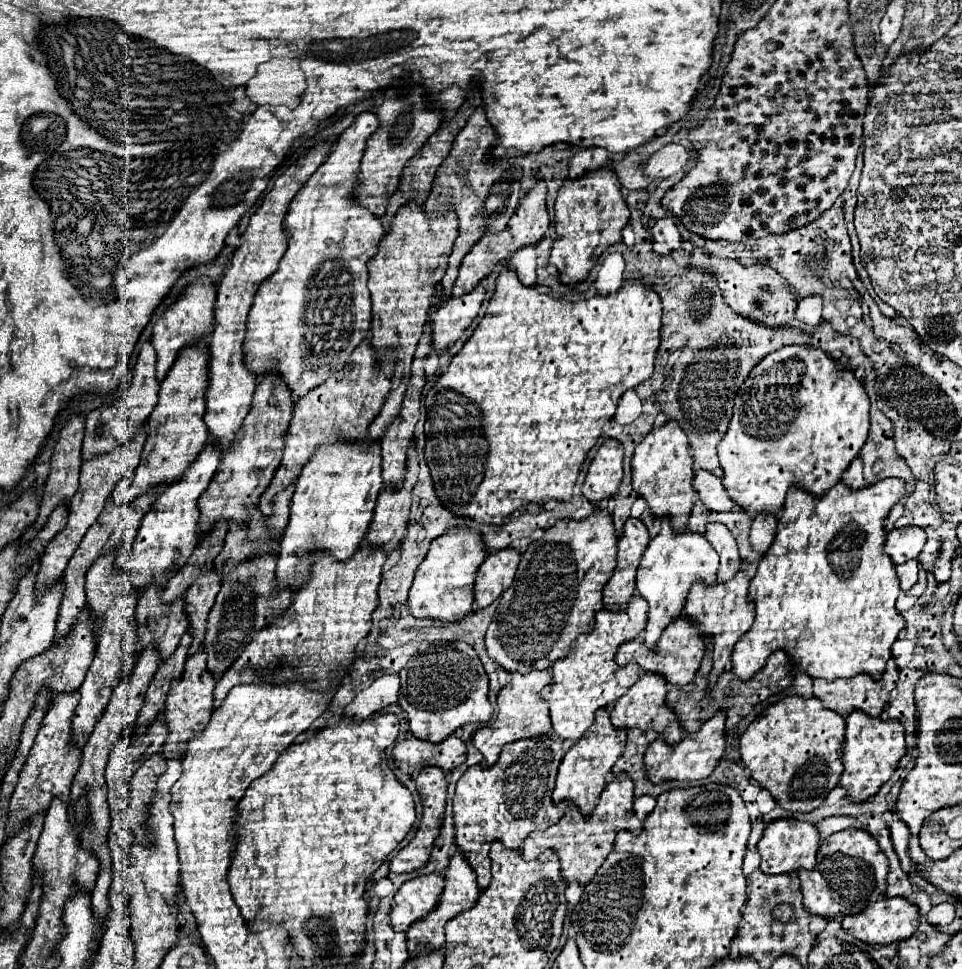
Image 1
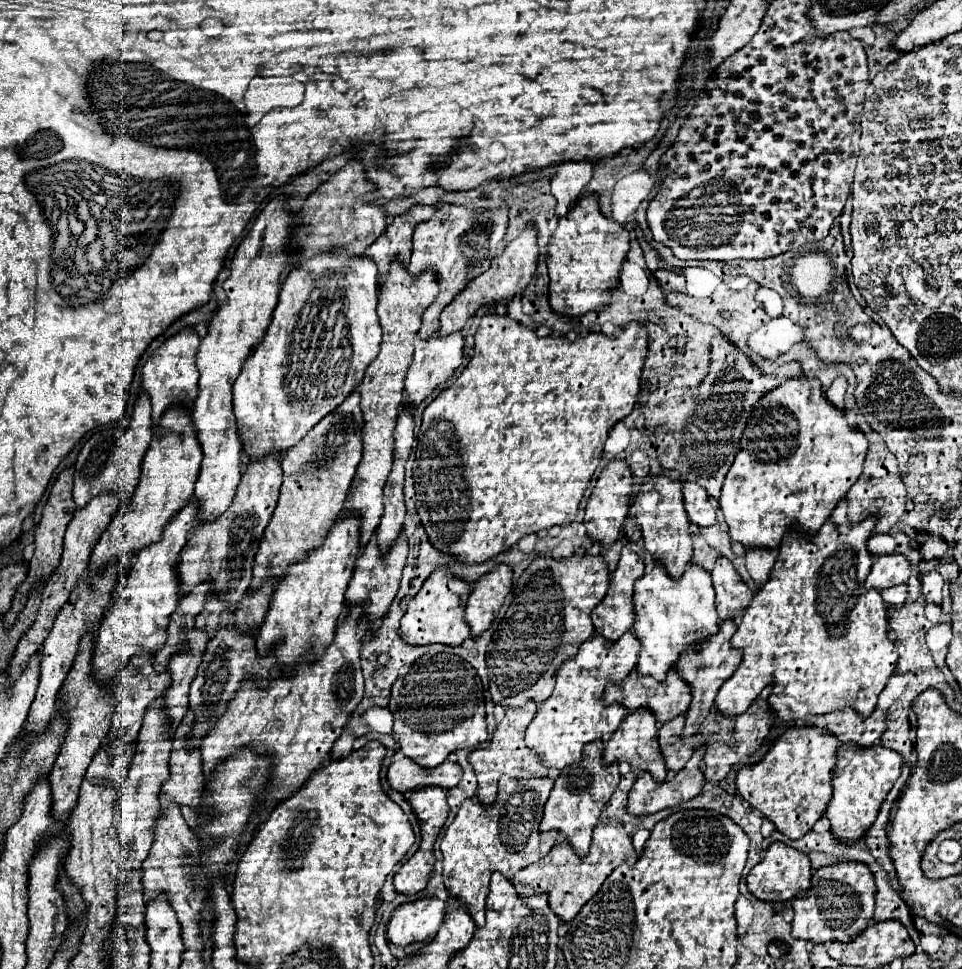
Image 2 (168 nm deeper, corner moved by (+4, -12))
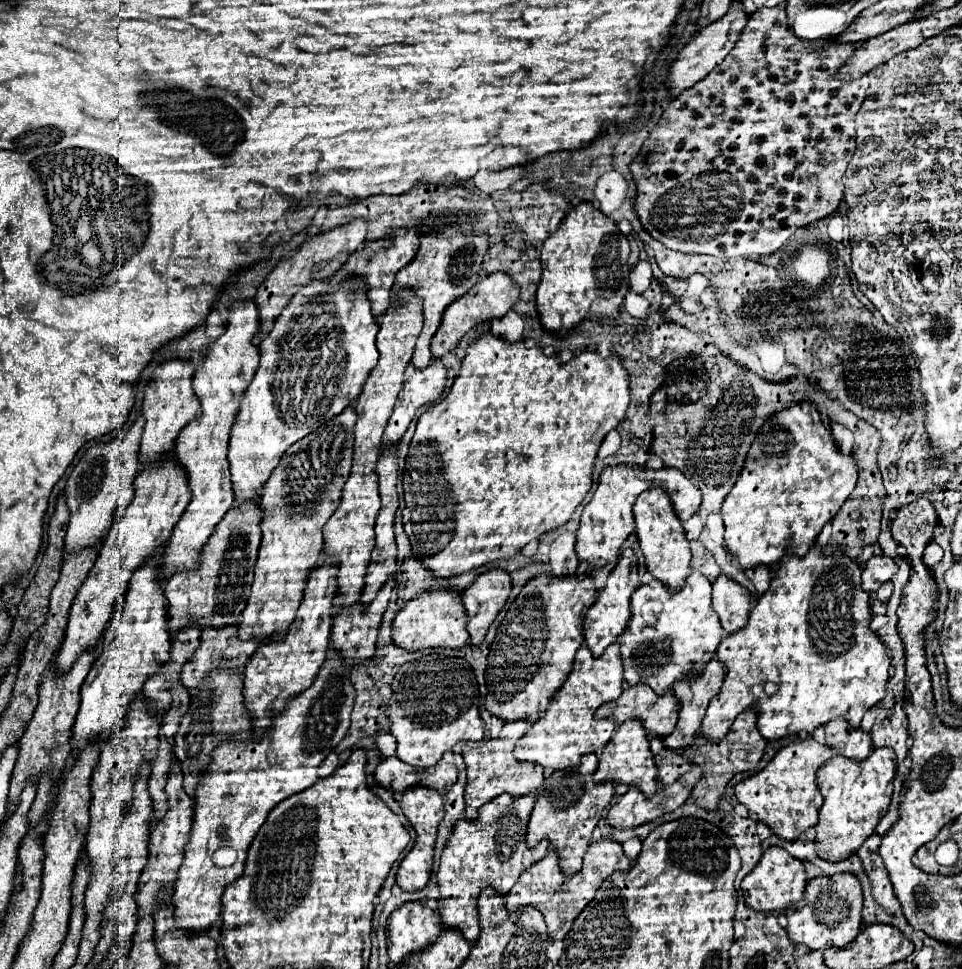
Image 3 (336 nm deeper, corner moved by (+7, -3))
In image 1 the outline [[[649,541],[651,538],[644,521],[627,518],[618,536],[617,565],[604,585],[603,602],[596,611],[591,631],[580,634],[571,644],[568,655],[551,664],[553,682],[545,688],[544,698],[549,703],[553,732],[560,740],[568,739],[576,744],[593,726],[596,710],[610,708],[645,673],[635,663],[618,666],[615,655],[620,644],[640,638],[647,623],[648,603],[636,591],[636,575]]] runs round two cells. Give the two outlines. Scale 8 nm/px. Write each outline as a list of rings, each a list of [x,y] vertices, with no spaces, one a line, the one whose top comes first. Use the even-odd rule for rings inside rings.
[[[627,518],[617,541],[617,565],[603,588],[601,607],[618,611],[625,609],[628,600],[636,592],[636,575],[640,560],[651,541],[644,521]]]
[[[637,591],[628,600],[625,609],[611,611],[600,607],[591,631],[580,634],[571,644],[568,655],[551,664],[553,682],[545,688],[544,698],[549,703],[553,732],[560,740],[568,739],[576,744],[593,726],[596,710],[610,708],[645,673],[635,663],[618,666],[615,655],[620,644],[640,638],[647,623],[647,612],[648,603]]]

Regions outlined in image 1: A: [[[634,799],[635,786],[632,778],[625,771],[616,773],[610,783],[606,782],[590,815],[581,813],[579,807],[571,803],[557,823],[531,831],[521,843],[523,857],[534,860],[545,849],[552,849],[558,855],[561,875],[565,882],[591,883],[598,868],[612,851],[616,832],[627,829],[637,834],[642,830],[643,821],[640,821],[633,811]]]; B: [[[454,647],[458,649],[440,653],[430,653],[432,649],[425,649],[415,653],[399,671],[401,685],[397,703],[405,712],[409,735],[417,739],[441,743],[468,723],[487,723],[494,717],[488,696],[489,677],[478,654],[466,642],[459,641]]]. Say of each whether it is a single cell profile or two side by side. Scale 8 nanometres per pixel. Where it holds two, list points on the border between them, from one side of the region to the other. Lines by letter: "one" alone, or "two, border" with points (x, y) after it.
A: one
B: one

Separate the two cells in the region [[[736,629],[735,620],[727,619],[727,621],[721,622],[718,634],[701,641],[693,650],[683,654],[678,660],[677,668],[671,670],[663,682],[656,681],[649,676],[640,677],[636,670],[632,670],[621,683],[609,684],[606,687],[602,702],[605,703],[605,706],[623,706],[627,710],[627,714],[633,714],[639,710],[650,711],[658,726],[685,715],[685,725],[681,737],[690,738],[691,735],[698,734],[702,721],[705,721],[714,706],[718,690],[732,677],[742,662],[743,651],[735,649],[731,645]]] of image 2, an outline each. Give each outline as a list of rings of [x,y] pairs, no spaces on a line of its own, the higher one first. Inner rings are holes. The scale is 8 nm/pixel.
[[[727,619],[721,622],[718,634],[712,635],[708,640],[698,643],[693,650],[683,654],[678,660],[677,670],[679,678],[690,686],[691,704],[685,713],[685,725],[682,730],[682,738],[690,738],[691,735],[698,734],[698,729],[709,715],[714,706],[714,699],[722,687],[722,684],[730,677],[742,662],[743,651],[735,649],[731,645],[732,636],[736,632],[737,624],[735,620]]]
[[[677,668],[671,670],[663,682],[656,681],[649,676],[640,677],[636,670],[632,670],[621,683],[609,684],[606,687],[602,702],[605,706],[623,706],[627,714],[633,714],[639,710],[650,711],[650,714],[655,717],[655,722],[660,726],[671,722],[678,716],[685,715],[691,704],[691,691],[690,686],[679,678]]]

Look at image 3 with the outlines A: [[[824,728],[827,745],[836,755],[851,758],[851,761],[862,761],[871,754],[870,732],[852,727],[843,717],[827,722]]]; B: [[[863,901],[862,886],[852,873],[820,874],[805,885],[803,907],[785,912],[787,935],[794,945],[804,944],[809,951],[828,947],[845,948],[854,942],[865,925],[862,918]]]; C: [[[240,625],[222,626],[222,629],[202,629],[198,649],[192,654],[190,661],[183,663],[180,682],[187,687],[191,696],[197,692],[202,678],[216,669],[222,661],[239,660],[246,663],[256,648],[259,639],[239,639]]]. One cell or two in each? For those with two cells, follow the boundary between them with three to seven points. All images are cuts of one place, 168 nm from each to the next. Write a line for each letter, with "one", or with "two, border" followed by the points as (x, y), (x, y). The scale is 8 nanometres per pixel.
A: one
B: one
C: one

